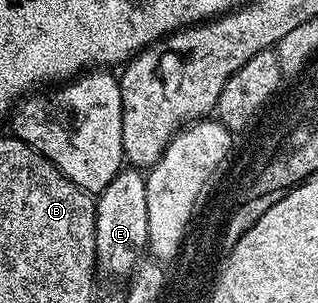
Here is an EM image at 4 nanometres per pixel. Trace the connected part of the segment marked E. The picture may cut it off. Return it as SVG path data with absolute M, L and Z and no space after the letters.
M132 167L121 172L107 183L103 192L96 194L95 204L95 247L97 248L97 269L113 277L128 278L137 261L142 259L149 244L147 235L147 187L146 174Z

